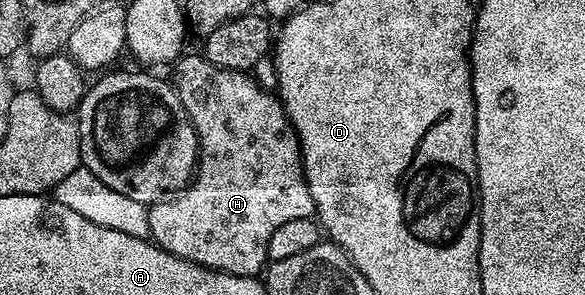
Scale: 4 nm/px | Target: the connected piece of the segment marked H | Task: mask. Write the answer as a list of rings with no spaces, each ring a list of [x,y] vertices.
[[[197,54],[197,56],[182,55],[176,61],[176,68],[177,73],[171,76],[171,83],[177,90],[177,97],[181,100],[183,110],[188,114],[189,120],[193,124],[193,131],[197,133],[199,155],[195,171],[188,185],[172,198],[161,200],[149,208],[148,239],[157,247],[167,250],[167,254],[175,254],[192,264],[198,264],[216,272],[226,272],[232,276],[260,277],[269,260],[267,242],[271,242],[271,234],[275,234],[275,230],[279,230],[279,226],[283,226],[283,222],[291,222],[295,218],[310,218],[314,215],[311,192],[307,190],[307,182],[305,181],[305,169],[301,166],[301,144],[297,141],[297,133],[294,132],[293,125],[289,123],[289,116],[286,115],[285,107],[281,105],[280,99],[273,92],[263,90],[257,85],[253,81],[252,75],[215,66],[201,54]]]

